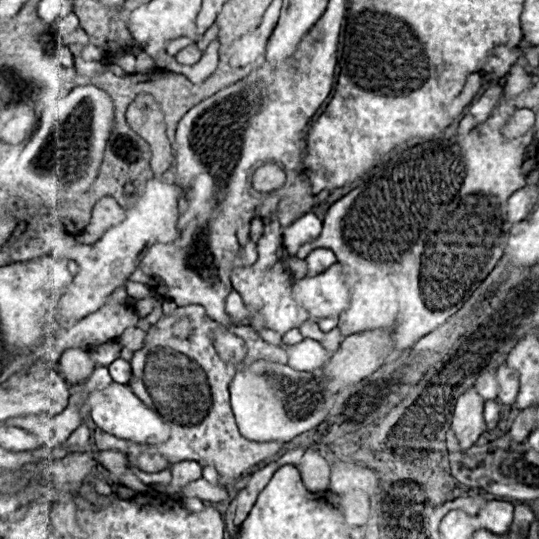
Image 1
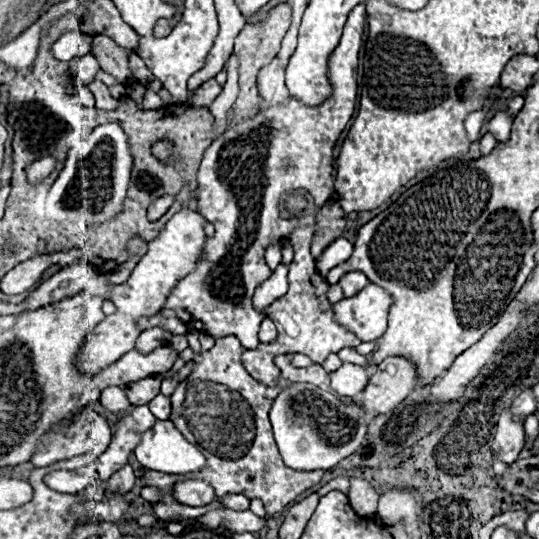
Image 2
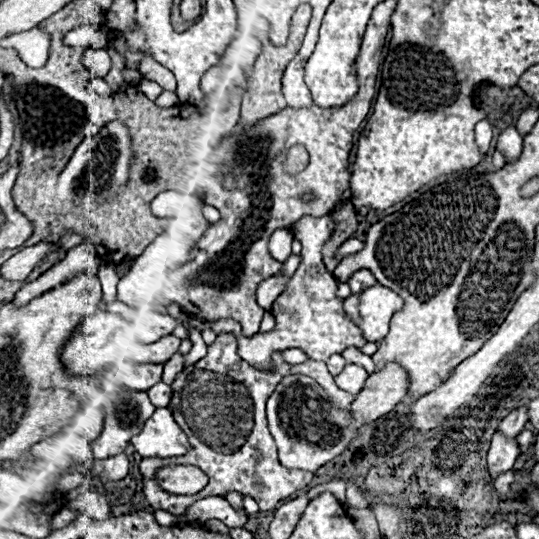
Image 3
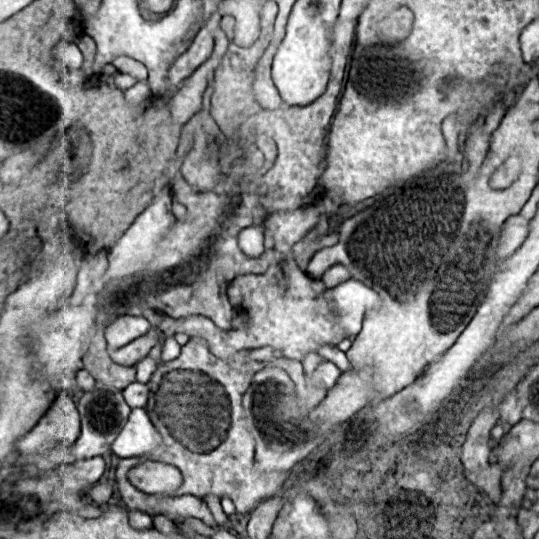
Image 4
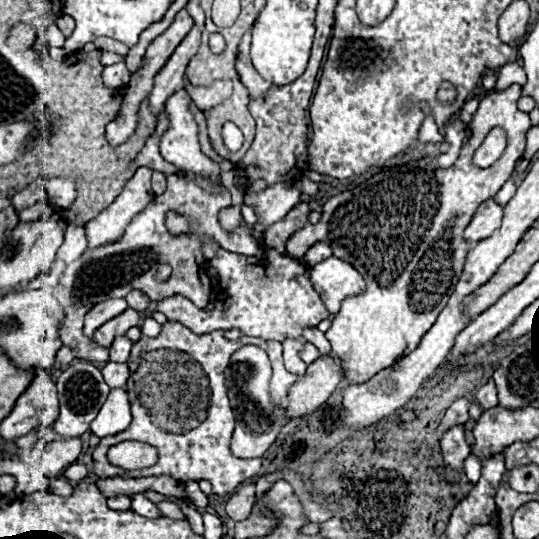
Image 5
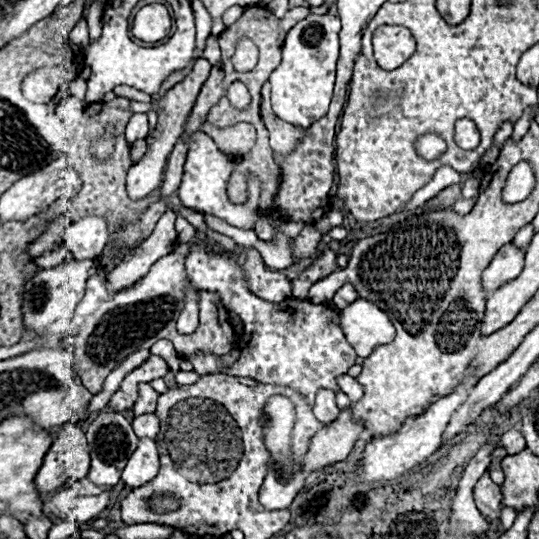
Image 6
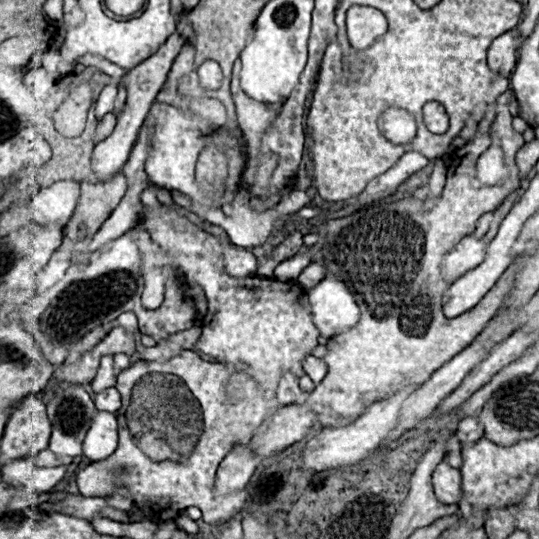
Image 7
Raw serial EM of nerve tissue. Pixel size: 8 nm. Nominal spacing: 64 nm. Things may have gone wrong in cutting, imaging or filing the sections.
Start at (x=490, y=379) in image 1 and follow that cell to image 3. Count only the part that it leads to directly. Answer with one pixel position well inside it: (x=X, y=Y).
(x=512, y=426)

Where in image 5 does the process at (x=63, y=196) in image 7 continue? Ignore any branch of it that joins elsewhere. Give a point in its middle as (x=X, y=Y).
(x=61, y=192)

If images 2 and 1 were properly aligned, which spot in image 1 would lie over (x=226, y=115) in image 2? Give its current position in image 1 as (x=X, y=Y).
(x=205, y=84)

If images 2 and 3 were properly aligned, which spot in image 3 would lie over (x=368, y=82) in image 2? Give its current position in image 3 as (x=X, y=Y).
(x=386, y=82)

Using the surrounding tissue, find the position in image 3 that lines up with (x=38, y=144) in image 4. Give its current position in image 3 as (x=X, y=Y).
(x=65, y=150)

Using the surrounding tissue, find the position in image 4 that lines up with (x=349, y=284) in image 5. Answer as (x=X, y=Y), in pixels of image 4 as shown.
(x=370, y=304)

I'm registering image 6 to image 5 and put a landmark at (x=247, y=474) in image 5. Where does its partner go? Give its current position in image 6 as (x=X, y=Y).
(x=279, y=520)

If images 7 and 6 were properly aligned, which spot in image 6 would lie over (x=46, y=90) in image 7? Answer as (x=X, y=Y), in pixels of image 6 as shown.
(x=75, y=119)

